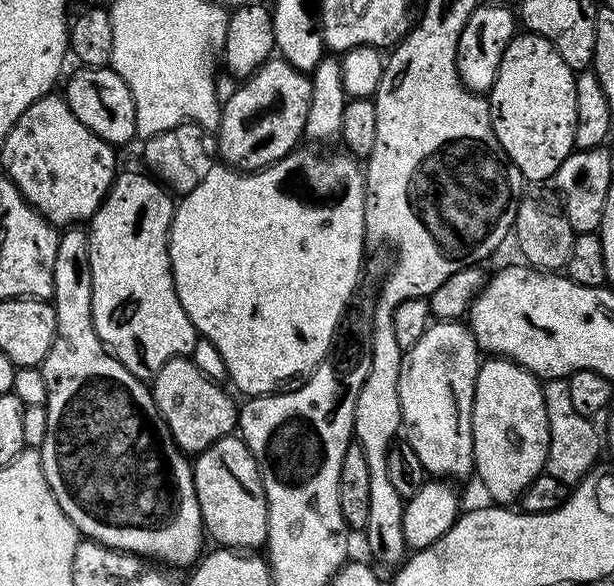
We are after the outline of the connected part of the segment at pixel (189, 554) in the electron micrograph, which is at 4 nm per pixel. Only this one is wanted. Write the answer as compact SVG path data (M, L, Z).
M69 228L57 239L57 251L55 252L55 272L53 273L53 307L57 310L57 339L51 344L51 352L47 352L40 369L43 372L43 380L47 380L47 400L45 401L47 428L46 435L39 447L41 452L41 467L43 476L67 520L75 524L78 535L86 539L103 544L112 550L121 550L125 554L132 554L142 560L158 558L166 567L189 566L202 557L201 538L203 539L203 527L201 524L201 509L193 483L193 462L182 451L177 449L173 437L169 431L169 425L161 418L157 411L157 405L153 399L153 391L142 379L136 378L119 360L107 352L107 347L99 340L99 336L93 327L91 316L91 264L89 263L89 235L83 228Z

